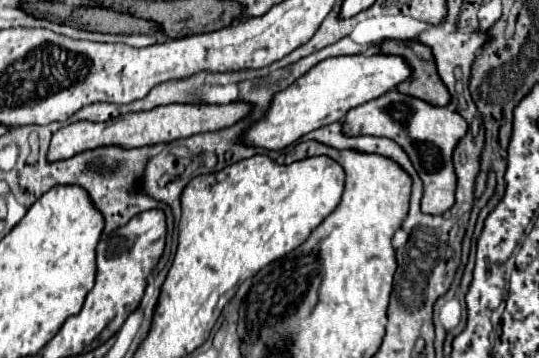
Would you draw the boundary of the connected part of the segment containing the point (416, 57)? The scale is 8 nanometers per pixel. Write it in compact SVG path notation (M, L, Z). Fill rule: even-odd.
M391 39L379 45L379 53L399 55L411 67L413 75L397 87L399 93L423 99L425 103L435 107L445 107L449 103L451 95L447 93L447 87L443 85L443 81L439 81L435 59L431 57L431 49L427 49L427 45L419 45L419 41L413 41L413 39L407 39L407 41Z

